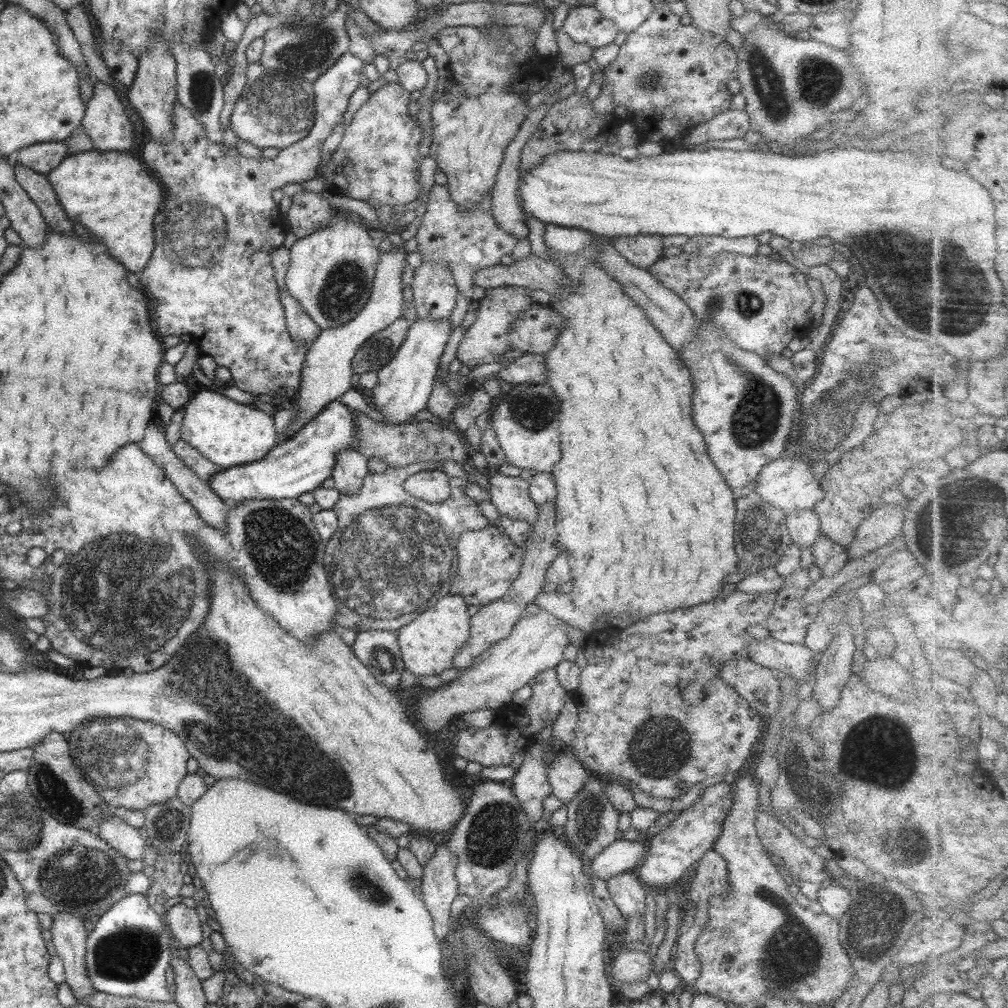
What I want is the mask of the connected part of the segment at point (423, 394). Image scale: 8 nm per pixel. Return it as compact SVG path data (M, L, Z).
M417 318L410 324L406 338L403 340L395 357L378 372L378 382L372 389L373 408L378 410L388 424L398 424L412 418L420 410L427 408L439 362L450 338L451 320L424 320Z

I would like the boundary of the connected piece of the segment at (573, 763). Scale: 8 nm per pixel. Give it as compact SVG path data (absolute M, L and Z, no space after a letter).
M559 754L554 761L546 764L546 777L551 795L556 796L566 806L591 777L591 772L574 755Z

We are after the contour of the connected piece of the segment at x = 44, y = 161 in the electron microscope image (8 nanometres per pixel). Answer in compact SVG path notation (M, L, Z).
M64 141L38 143L17 151L16 161L40 174L47 175L68 155Z

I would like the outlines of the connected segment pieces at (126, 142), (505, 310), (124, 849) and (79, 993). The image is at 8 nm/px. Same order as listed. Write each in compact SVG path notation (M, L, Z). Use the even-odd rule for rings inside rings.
M97 81L85 106L81 125L93 140L94 150L124 152L134 146L134 126L109 83Z
M504 286L487 289L484 298L474 304L464 337L456 348L456 358L470 368L500 360L508 350L512 350L510 348L512 321L528 310L530 305L534 305L530 288Z
M114 814L104 818L102 824L95 829L95 833L128 860L141 860L144 848L148 844L137 828L126 824Z
M66 912L52 916L50 928L56 955L64 963L65 984L72 990L76 1001L86 1001L94 995L86 969L87 941L89 931L84 927L84 918Z

